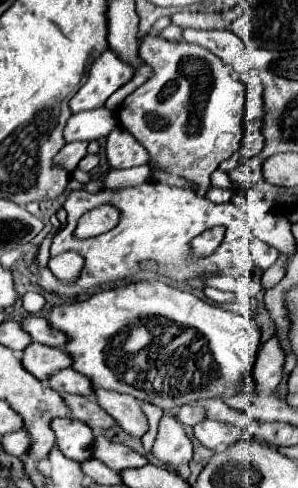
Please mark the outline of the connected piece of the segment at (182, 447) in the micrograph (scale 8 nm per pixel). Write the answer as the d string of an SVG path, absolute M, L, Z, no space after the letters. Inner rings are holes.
M165 413L159 419L159 431L153 445L153 457L171 465L181 465L191 461L193 457L191 439L187 437L183 425L177 421L175 415Z

